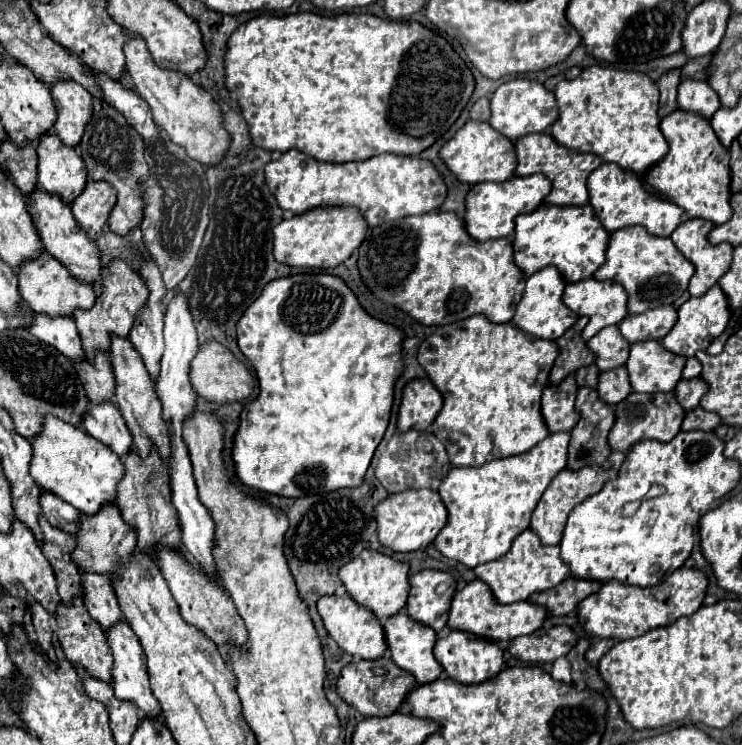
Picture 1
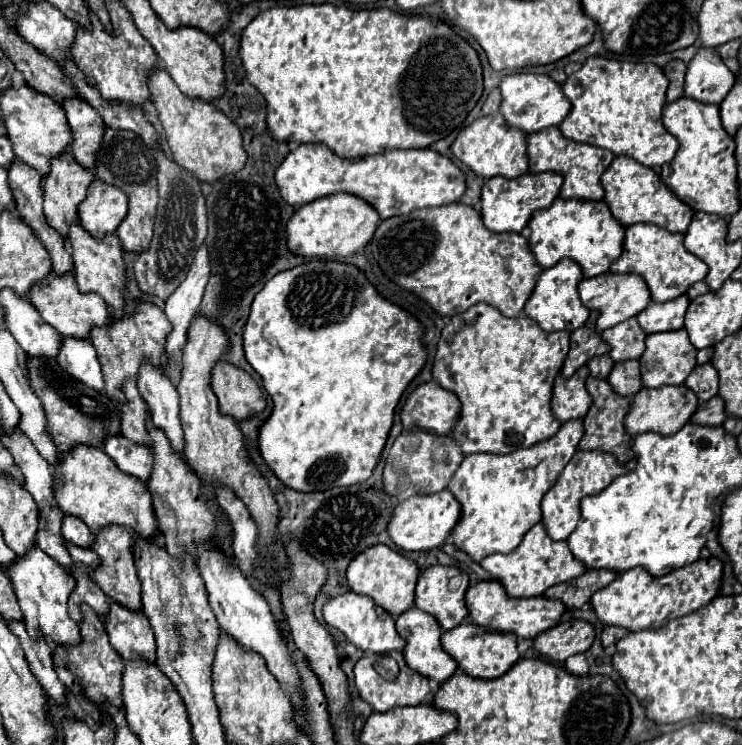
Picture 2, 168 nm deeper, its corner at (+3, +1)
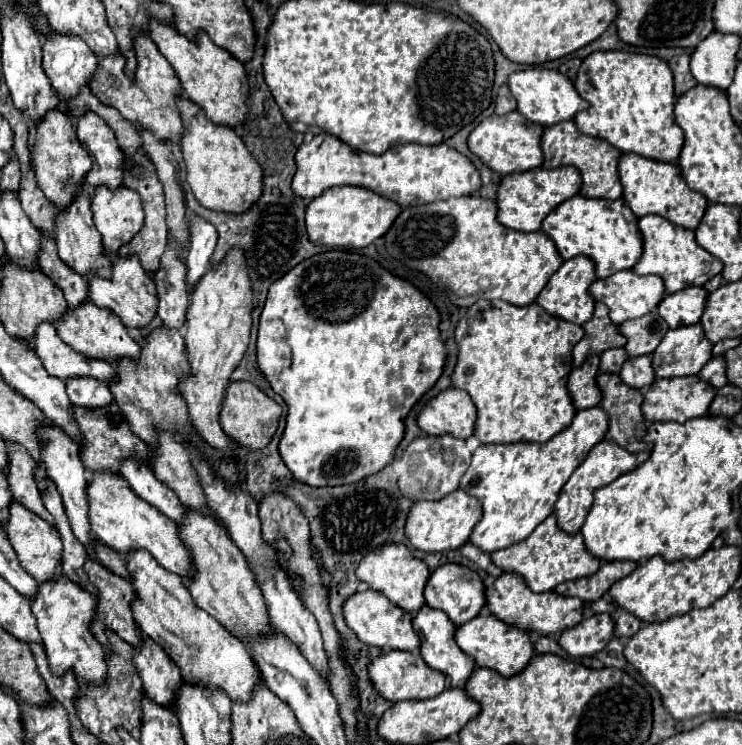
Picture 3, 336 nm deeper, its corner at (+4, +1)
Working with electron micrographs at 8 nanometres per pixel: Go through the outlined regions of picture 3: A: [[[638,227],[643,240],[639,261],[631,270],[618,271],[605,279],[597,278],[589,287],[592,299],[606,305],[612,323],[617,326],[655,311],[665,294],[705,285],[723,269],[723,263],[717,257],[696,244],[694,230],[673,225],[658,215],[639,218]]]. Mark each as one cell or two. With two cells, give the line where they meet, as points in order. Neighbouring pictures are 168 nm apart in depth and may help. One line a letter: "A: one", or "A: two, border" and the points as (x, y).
A: two, border (630, 270), (638, 274), (656, 274), (662, 281), (665, 293)

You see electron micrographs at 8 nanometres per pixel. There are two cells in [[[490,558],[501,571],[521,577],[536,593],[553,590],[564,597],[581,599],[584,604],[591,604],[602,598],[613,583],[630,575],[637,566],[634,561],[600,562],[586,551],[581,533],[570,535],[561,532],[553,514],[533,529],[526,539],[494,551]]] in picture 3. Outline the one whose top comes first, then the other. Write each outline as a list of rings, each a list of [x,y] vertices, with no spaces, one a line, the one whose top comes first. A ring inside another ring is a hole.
[[[555,515],[544,519],[532,533],[520,543],[499,549],[490,554],[492,563],[503,572],[514,573],[536,593],[552,591],[556,585],[564,581],[572,581],[582,577],[594,575],[600,568],[601,562],[590,555],[584,546],[583,535],[570,535],[561,532]]]
[[[634,561],[601,562],[600,568],[594,575],[564,581],[556,585],[553,591],[564,597],[581,599],[584,604],[591,604],[602,598],[613,583],[630,575],[636,566],[637,563]]]

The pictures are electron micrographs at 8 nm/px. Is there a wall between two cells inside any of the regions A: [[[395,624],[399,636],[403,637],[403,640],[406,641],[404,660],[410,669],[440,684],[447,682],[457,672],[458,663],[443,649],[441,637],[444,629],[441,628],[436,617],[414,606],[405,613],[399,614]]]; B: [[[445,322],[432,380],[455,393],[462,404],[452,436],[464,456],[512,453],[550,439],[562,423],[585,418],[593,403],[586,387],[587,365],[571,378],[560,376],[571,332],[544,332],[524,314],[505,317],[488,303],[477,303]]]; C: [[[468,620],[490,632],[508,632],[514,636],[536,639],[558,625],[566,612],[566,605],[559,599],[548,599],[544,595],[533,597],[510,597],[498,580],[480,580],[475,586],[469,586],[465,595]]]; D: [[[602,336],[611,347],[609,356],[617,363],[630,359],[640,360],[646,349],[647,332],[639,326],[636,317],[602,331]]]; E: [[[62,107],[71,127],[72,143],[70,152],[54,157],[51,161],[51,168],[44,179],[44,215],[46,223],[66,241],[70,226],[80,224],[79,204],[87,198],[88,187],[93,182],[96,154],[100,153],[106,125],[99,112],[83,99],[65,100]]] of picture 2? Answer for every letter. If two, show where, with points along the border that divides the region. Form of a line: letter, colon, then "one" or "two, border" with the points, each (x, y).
A: one
B: two, border (559, 376), (554, 380), (550, 404), (551, 411), (562, 422)
C: one
D: one
E: two, border (70, 152), (80, 164), (92, 171)

